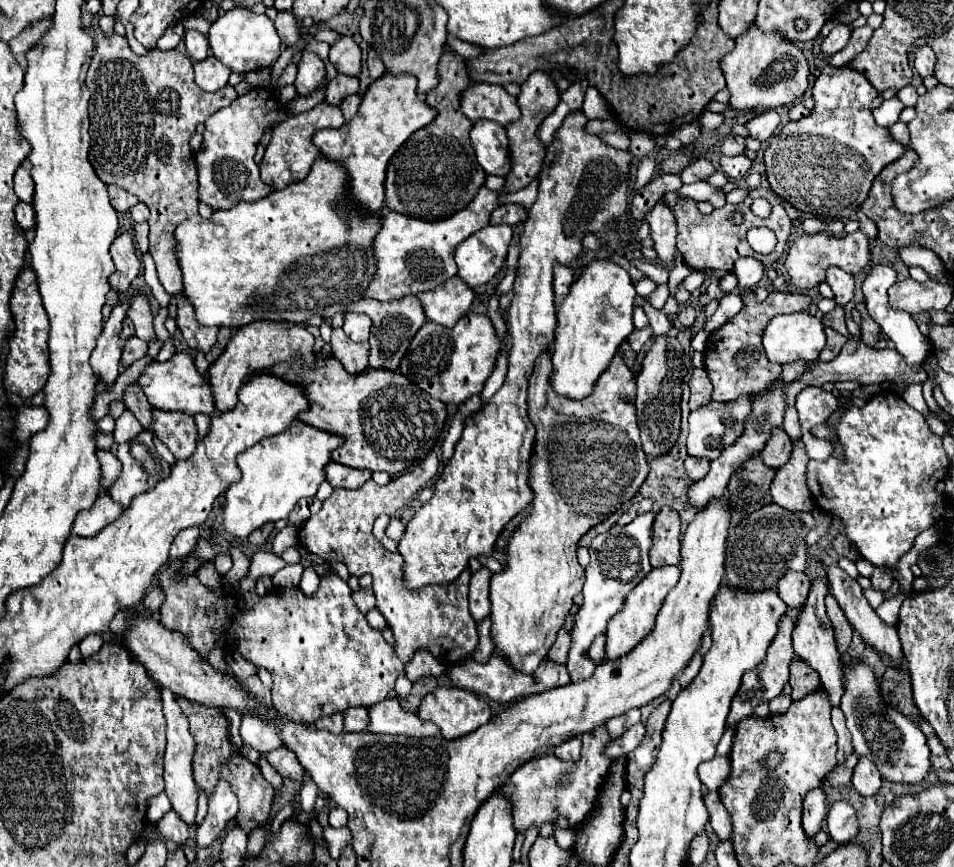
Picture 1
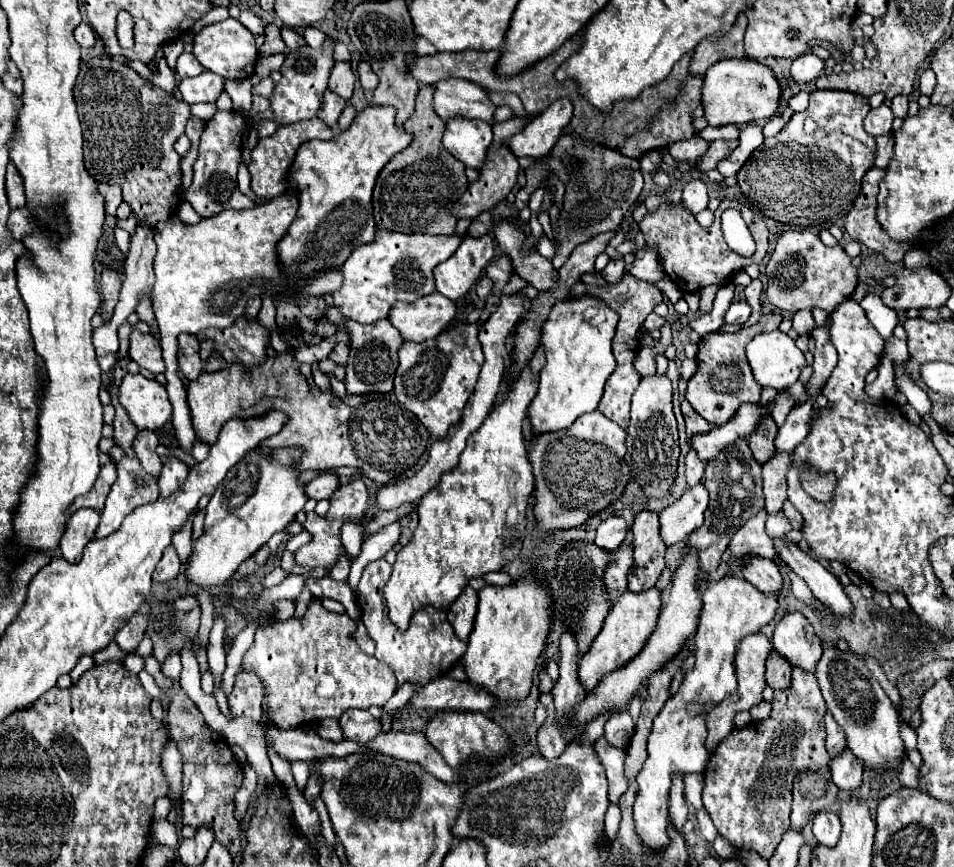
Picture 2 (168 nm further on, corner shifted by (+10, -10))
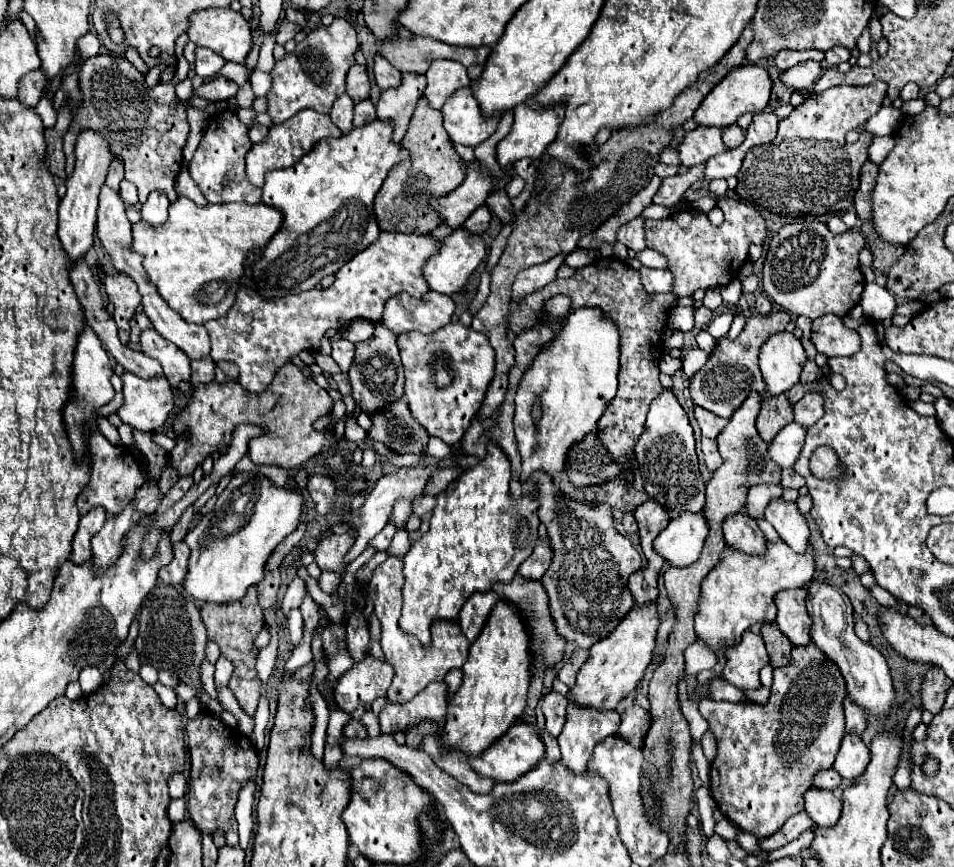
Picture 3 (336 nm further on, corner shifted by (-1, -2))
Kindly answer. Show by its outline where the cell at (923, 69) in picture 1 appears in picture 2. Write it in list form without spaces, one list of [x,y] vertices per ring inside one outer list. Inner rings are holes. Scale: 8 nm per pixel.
[[[926,68],[926,70],[920,74],[920,78],[918,78],[920,92],[922,92],[922,94],[926,94],[926,96],[930,96],[930,94],[932,94],[932,88],[934,88],[934,84],[936,84],[934,72],[932,72],[930,68]]]

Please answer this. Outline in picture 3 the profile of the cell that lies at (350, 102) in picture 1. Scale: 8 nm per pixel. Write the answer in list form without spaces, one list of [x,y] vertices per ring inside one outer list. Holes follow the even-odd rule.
[[[363,100],[363,102],[355,104],[355,120],[353,120],[355,126],[363,126],[363,124],[375,120],[375,118],[377,118],[375,116],[375,106],[371,104],[371,100]]]

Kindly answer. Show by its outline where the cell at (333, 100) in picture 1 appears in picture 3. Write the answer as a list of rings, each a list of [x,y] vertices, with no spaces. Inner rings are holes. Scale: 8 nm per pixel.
[[[343,94],[335,100],[331,112],[329,112],[333,124],[343,132],[343,134],[349,134],[353,130],[353,100]]]

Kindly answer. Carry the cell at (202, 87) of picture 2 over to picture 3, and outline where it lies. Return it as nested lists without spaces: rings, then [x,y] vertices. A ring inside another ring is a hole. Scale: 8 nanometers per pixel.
[[[215,78],[211,82],[201,84],[195,94],[207,98],[209,102],[217,102],[217,100],[229,100],[231,96],[235,96],[239,90],[239,86],[227,78]]]

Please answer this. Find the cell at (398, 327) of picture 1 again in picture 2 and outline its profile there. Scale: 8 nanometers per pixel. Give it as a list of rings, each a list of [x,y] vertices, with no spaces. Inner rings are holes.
[[[332,306],[326,312],[326,318],[342,332],[350,334],[350,358],[346,362],[346,392],[350,394],[368,394],[368,392],[392,392],[394,372],[398,364],[398,350],[404,344],[400,332],[392,326],[390,320],[378,320],[376,324],[360,324],[354,320],[344,320],[340,308]]]

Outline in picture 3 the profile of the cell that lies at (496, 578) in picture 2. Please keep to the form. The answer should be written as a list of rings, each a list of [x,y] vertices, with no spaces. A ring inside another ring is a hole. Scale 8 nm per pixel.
[[[539,538],[539,542],[533,548],[533,554],[519,566],[519,574],[523,574],[525,578],[539,580],[545,574],[545,570],[551,566],[551,558],[553,552],[549,548],[549,542]]]

